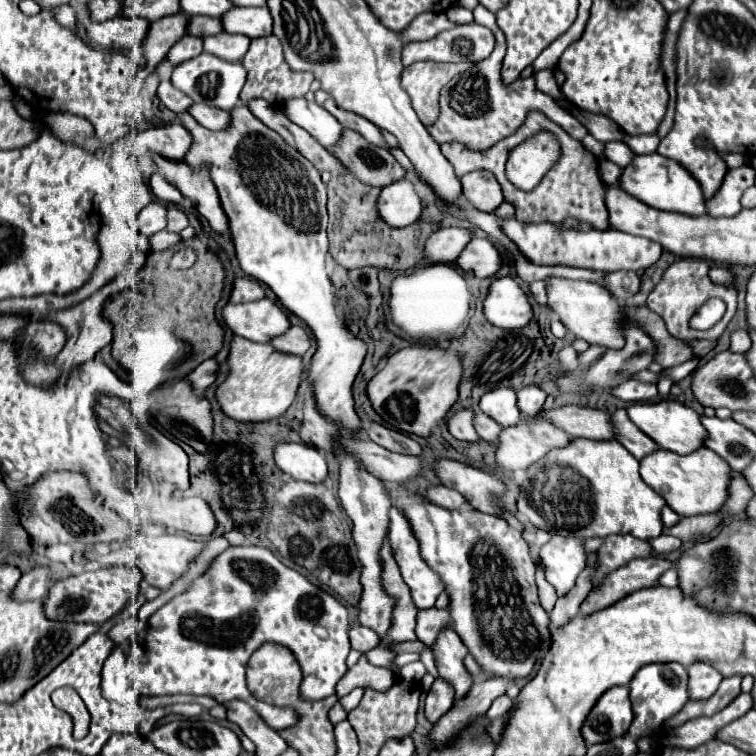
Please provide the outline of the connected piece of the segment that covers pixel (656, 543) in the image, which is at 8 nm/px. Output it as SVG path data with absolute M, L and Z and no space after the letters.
M661 534L661 536L657 536L657 538L651 538L651 540L649 540L649 544L651 544L653 552L657 552L657 554L667 554L667 552L677 550L677 548L681 546L681 540L679 540L679 538L675 538L675 536Z

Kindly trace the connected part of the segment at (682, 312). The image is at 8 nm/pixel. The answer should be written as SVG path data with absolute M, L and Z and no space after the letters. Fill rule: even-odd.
M685 258L685 260L679 260L673 266L669 266L669 270L663 274L661 282L653 288L653 292L647 298L647 306L665 320L669 334L675 336L675 338L679 338L679 340L683 340L683 342L705 340L705 338L707 340L717 340L723 334L723 330L727 328L727 324L731 322L731 318L735 316L735 310L737 310L737 292L733 292L733 288L721 288L719 284L713 284L707 272L709 272L709 264L703 258ZM713 296L721 298L727 304L727 312L725 312L723 320L719 320L711 330L705 330L705 332L693 330L689 326L689 318L695 314L695 310L701 304L705 304Z

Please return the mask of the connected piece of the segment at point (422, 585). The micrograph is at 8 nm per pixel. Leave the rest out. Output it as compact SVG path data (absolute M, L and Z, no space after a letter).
M393 506L391 512L389 512L389 518L391 518L391 524L389 524L389 540L391 540L391 546L393 546L393 556L401 568L401 574L403 574L403 580L405 584L411 588L411 596L413 596L413 602L419 610L423 608L433 608L435 606L435 600L437 596L445 590L445 584L441 584L441 576L437 572L433 572L427 562L421 558L421 548L419 548L419 540L415 538L413 530L411 530L411 524L409 520L403 516L401 508L399 506Z

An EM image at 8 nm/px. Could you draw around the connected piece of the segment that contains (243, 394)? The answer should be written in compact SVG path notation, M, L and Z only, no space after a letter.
M235 336L229 352L229 376L217 388L215 396L227 416L241 422L267 422L287 412L301 384L303 362L299 356L281 354L271 344L257 344Z

